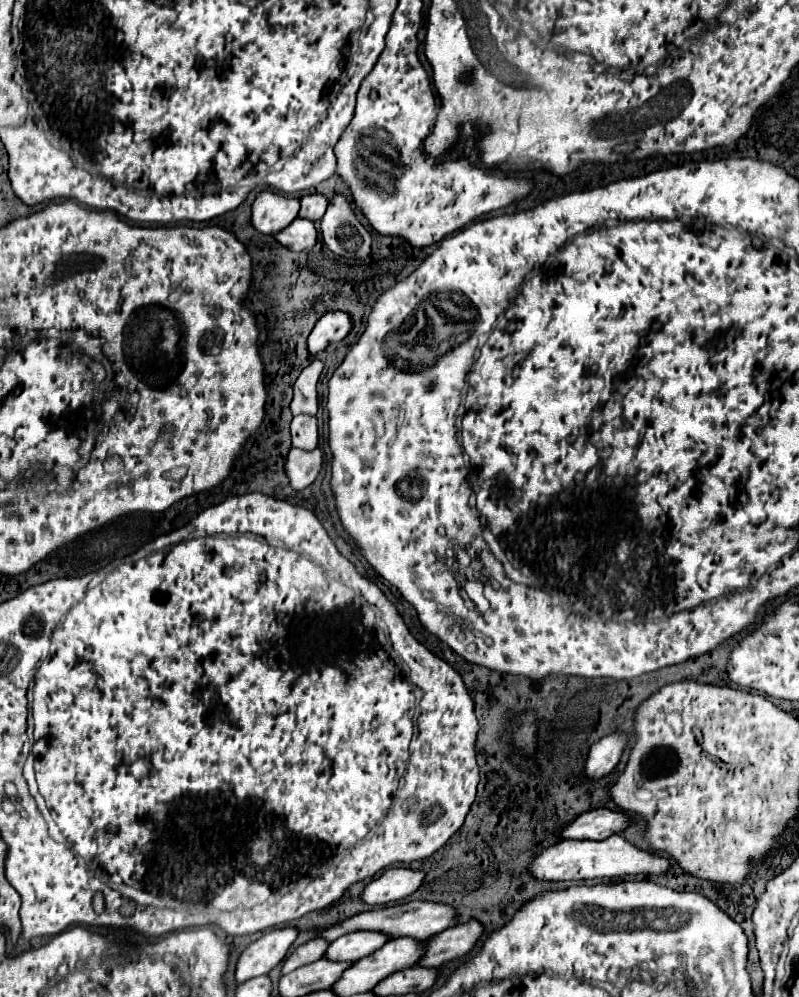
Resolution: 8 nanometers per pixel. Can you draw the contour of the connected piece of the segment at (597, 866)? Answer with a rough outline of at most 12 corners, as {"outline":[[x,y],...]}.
{"outline":[[615,834],[561,840],[531,864],[539,880],[663,876],[667,858]]}

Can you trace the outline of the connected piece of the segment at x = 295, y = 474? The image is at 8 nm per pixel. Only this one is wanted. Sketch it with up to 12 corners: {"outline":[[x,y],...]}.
{"outline":[[291,448],[285,462],[295,490],[307,488],[323,466],[323,452]]}

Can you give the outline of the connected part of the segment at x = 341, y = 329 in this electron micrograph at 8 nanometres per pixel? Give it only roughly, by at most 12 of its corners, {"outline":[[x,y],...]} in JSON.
{"outline":[[345,312],[325,314],[309,334],[309,352],[325,350],[351,332]]}

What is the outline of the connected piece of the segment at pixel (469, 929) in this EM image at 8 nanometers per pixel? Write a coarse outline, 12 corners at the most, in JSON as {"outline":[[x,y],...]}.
{"outline":[[479,920],[429,938],[421,966],[437,968],[471,954],[483,936]]}

